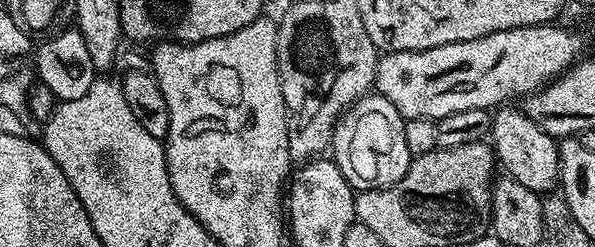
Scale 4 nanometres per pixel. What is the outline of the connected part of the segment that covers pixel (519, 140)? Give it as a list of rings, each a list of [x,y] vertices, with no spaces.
[[[499,107],[491,118],[490,144],[493,146],[498,164],[506,176],[511,177],[521,187],[540,195],[552,192],[559,185],[559,141],[546,133],[540,125],[533,123],[522,108]]]

